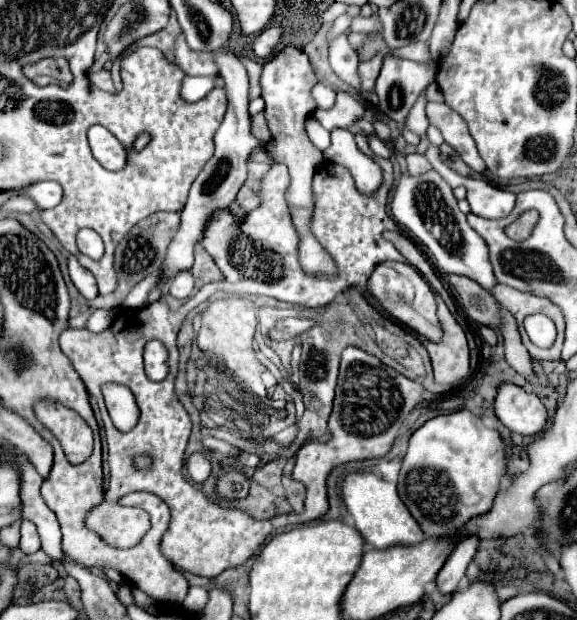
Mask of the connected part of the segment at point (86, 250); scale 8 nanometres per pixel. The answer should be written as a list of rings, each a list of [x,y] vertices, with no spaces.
[[[81,229],[76,235],[76,243],[82,254],[99,260],[104,255],[104,244],[93,229]]]

